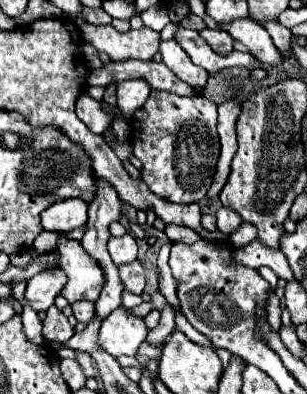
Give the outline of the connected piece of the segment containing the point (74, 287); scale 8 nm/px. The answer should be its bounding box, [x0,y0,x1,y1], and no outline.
[55,238,105,304]

